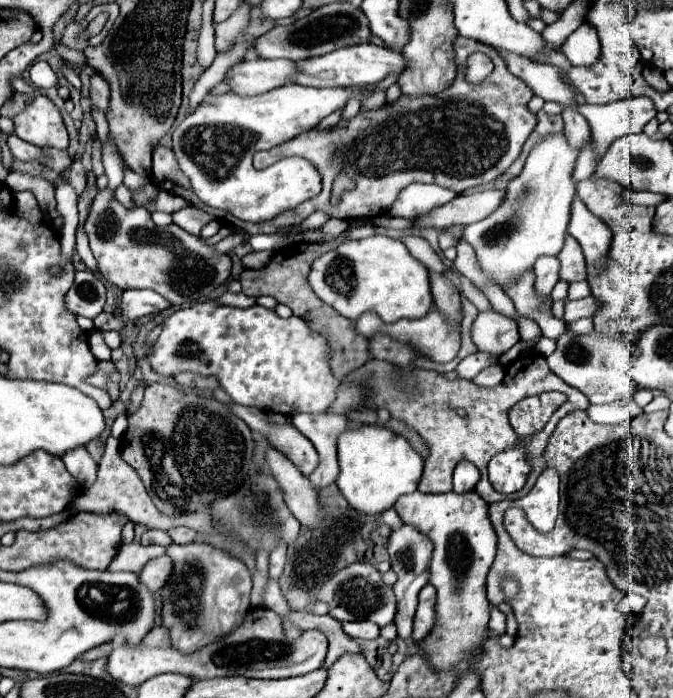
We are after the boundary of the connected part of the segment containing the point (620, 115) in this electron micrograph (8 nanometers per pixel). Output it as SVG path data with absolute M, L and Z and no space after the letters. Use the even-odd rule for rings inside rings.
M629 97L607 105L579 105L577 111L589 121L593 131L593 151L597 161L607 147L627 133L641 133L657 111L649 97Z

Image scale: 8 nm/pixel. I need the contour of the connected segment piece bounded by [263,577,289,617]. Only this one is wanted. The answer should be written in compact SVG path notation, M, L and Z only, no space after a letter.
M271 577L267 579L263 597L265 597L265 607L273 609L273 611L279 613L281 617L285 617L285 613L289 613L289 605L287 605L287 601L283 599L281 589L279 589L279 583L277 583L275 579L271 579Z

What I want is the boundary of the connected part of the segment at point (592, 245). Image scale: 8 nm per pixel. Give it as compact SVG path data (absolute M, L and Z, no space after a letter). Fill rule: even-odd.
M581 199L573 201L573 211L571 211L571 223L567 229L583 247L585 259L589 265L601 265L603 257L607 255L605 251L611 245L611 231L607 225L591 215L591 211L585 207Z

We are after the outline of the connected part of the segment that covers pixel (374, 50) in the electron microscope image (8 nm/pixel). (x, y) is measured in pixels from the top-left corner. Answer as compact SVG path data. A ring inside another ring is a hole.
M361 43L353 47L343 47L333 53L299 61L299 73L293 77L293 83L309 85L309 87L349 87L349 85L375 85L383 81L391 73L403 73L405 57L399 51L391 51L387 47L377 47L373 43Z

